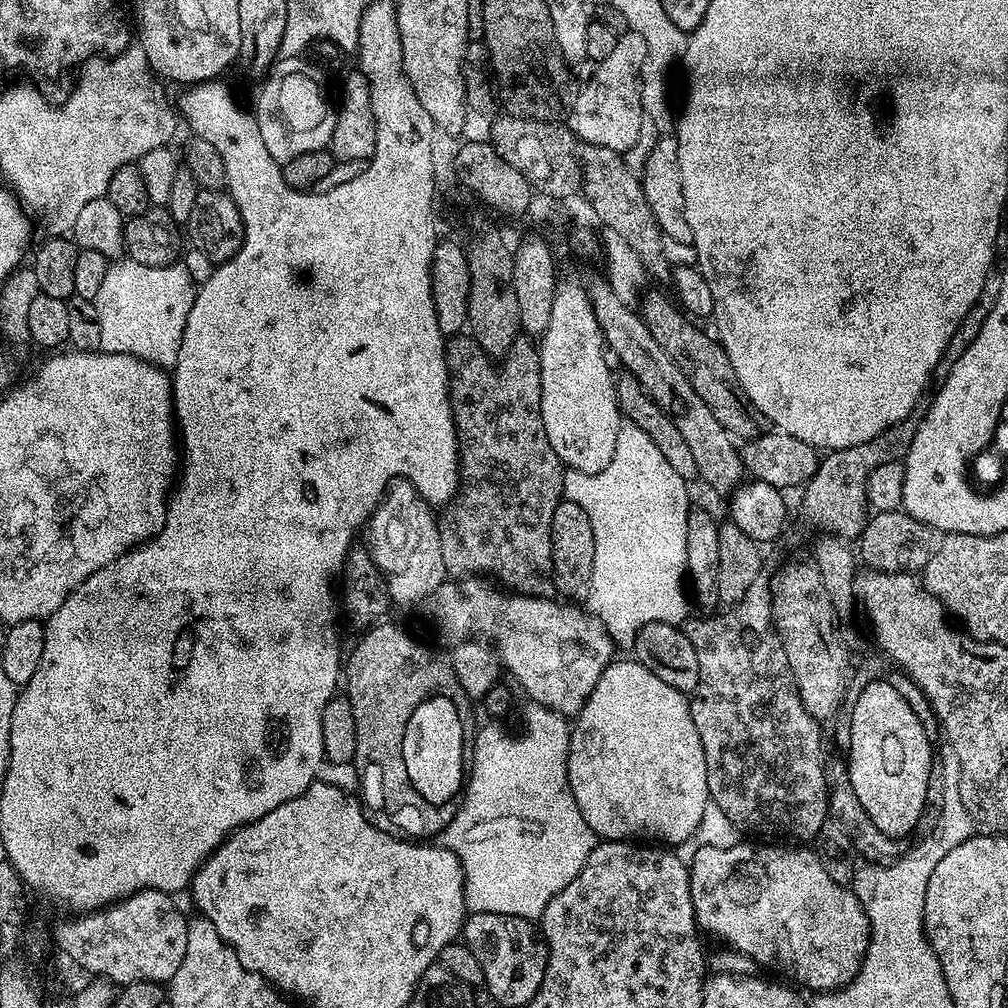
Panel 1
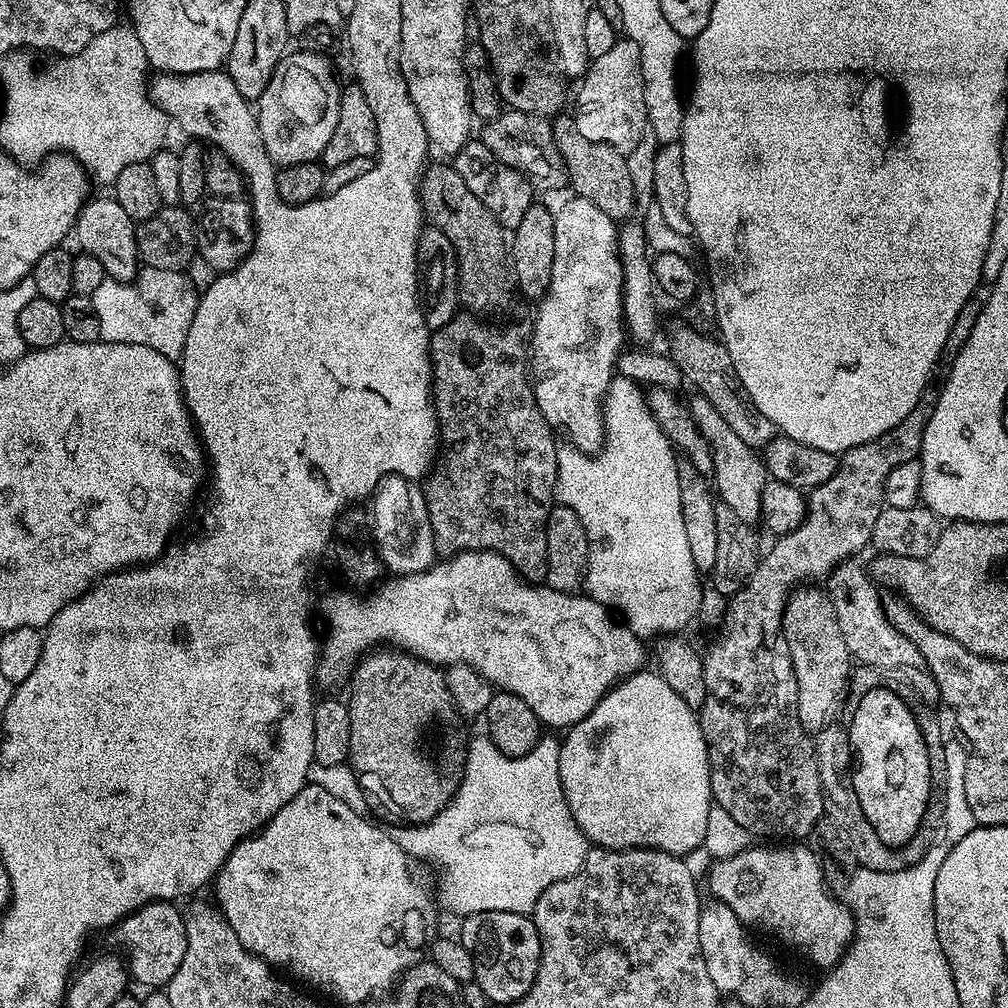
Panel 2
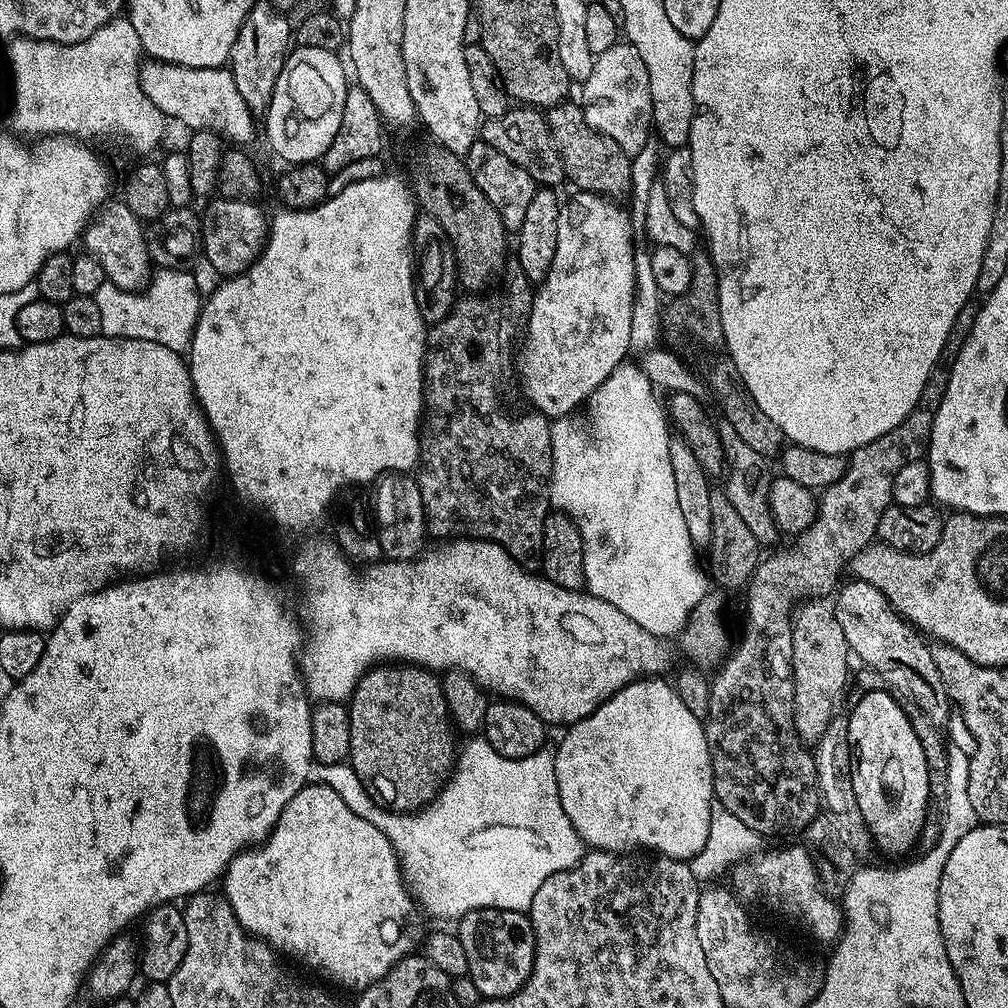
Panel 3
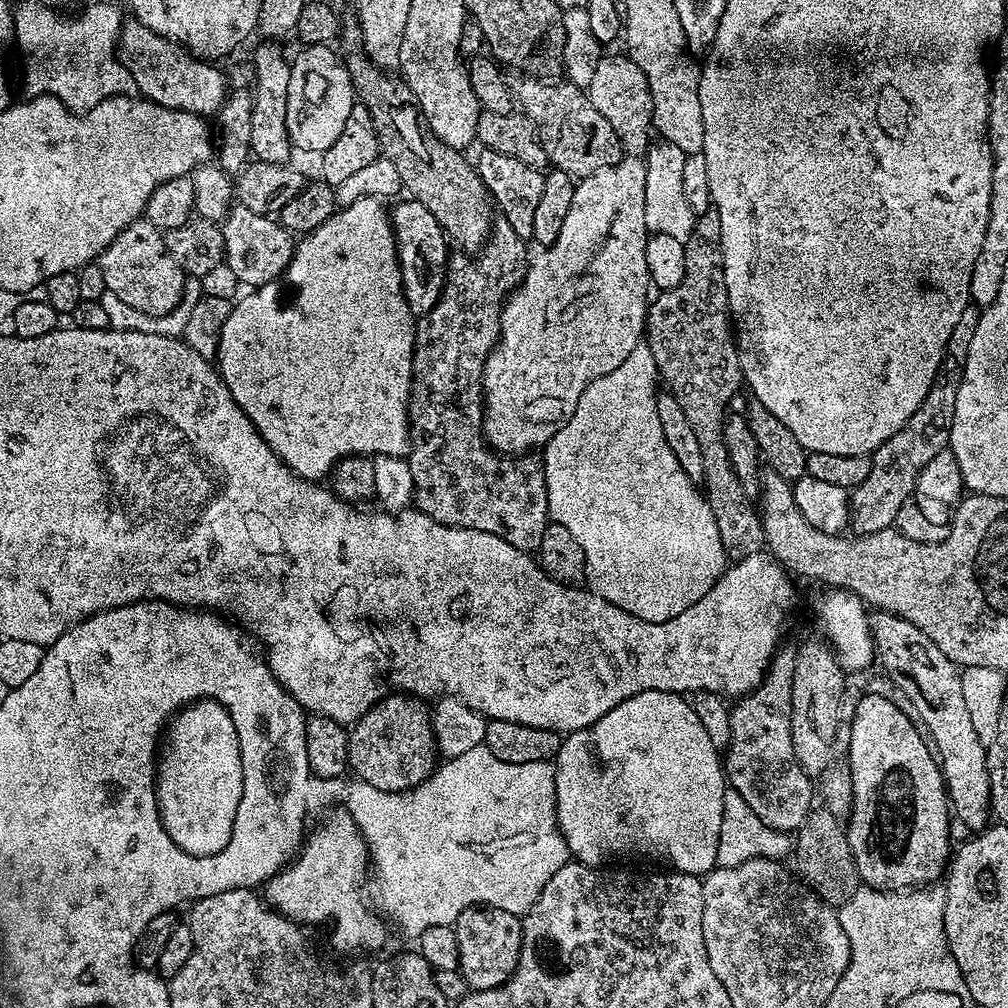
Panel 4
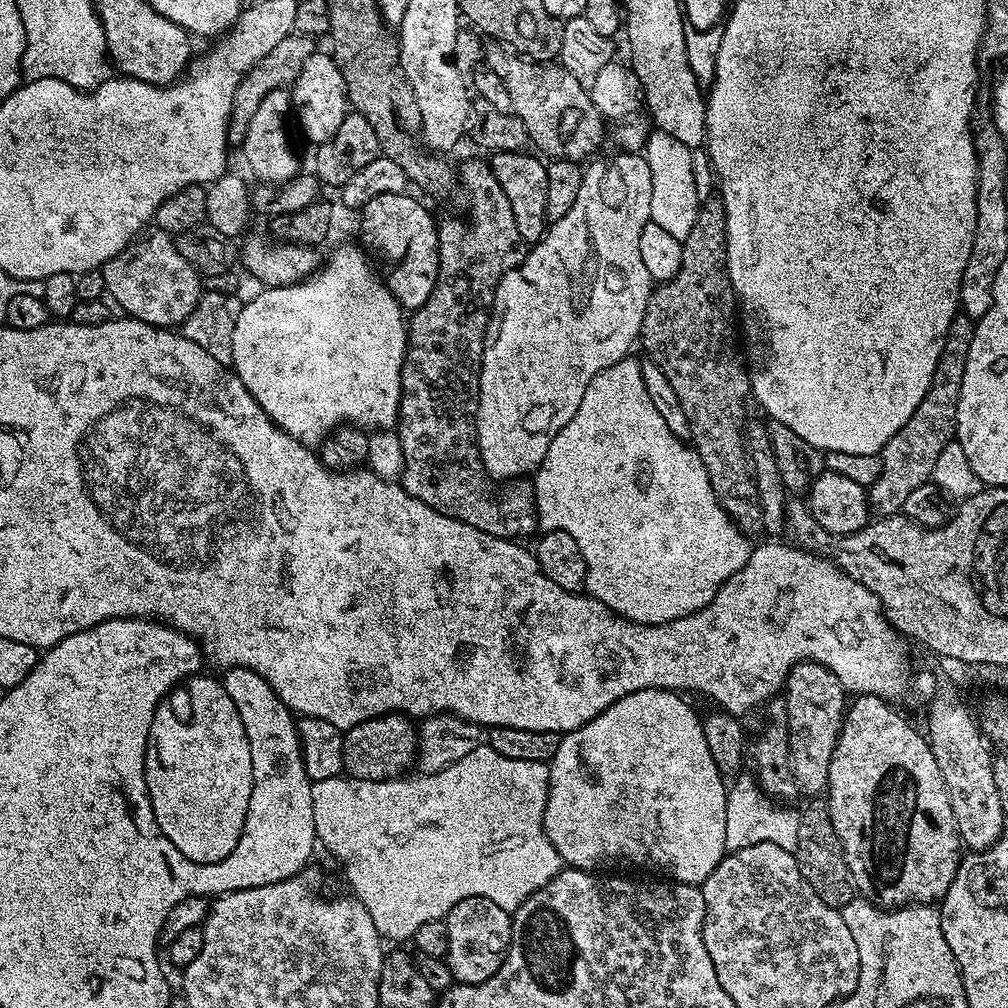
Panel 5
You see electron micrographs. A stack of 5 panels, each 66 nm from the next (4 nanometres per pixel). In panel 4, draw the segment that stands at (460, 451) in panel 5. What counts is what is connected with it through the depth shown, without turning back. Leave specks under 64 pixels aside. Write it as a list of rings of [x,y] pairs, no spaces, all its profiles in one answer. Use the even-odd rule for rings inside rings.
[[[496,218],[492,221],[492,231],[488,234],[488,241],[484,243],[484,247],[480,249],[475,258],[468,254],[456,254],[460,256],[453,255],[449,259],[444,289],[434,306],[434,310],[430,310],[430,314],[419,317],[416,322],[416,341],[412,351],[412,389],[408,399],[408,447],[410,451],[407,453],[406,459],[410,466],[410,478],[414,478],[414,486],[416,487],[414,504],[422,514],[426,514],[430,518],[434,518],[434,522],[446,526],[465,528],[466,530],[482,530],[486,534],[498,534],[498,538],[510,542],[510,546],[532,554],[539,549],[542,534],[550,522],[543,459],[536,454],[515,456],[494,452],[488,447],[488,441],[484,439],[484,367],[486,366],[486,358],[491,354],[492,347],[496,345],[496,340],[500,336],[500,315],[504,309],[504,302],[528,272],[530,263],[528,247],[529,245],[525,240],[518,238],[518,234],[514,234],[514,230],[510,230],[510,222]]]

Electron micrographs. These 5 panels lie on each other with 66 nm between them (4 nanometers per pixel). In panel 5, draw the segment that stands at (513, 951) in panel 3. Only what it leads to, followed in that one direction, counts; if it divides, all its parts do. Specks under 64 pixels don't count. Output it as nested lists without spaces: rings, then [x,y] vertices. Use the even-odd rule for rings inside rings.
[[[471,896],[462,898],[449,910],[444,927],[444,952],[453,981],[458,984],[486,982],[502,966],[512,941],[512,917],[490,898]]]

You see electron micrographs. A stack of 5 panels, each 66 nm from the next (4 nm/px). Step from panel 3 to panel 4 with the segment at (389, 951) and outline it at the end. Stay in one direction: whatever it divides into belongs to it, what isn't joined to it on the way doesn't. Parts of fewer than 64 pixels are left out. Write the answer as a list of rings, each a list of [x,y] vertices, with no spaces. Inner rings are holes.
[[[332,810],[328,817],[307,833],[306,839],[298,855],[287,866],[280,869],[267,881],[268,896],[266,900],[276,911],[287,916],[289,920],[301,925],[332,923],[332,944],[340,952],[356,952],[359,948],[380,948],[384,944],[385,921],[371,907],[364,905],[364,896],[360,891],[364,888],[364,879],[370,876],[370,857],[368,843],[358,830],[354,818],[349,812]]]

